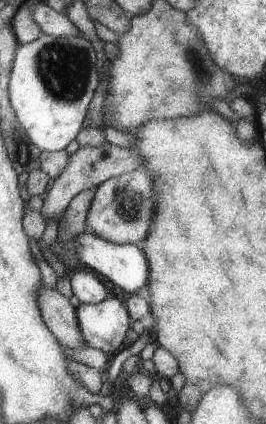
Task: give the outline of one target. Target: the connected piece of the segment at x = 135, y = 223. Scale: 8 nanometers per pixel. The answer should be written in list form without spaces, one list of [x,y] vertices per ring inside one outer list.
[[[144,166],[112,177],[96,188],[85,222],[86,231],[112,244],[140,246],[152,231],[157,213],[156,197],[155,179]]]

